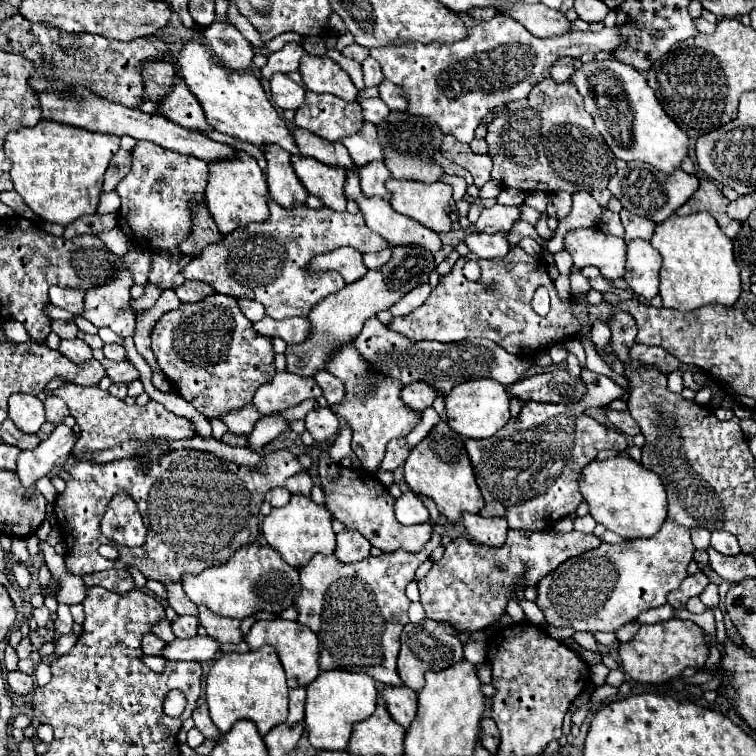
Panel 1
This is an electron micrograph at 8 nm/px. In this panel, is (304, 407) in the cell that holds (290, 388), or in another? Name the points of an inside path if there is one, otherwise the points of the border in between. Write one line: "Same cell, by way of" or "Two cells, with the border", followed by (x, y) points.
Two cells, with the border (277, 414), (282, 410), (297, 406), (304, 400), (316, 399)

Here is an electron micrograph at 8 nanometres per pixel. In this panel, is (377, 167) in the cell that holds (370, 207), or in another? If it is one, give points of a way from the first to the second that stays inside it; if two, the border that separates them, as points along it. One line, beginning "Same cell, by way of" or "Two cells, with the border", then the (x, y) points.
Two cells, with the border (357, 169), (357, 171), (359, 172), (359, 183), (362, 192), (366, 196), (380, 197), (384, 200), (389, 201)

